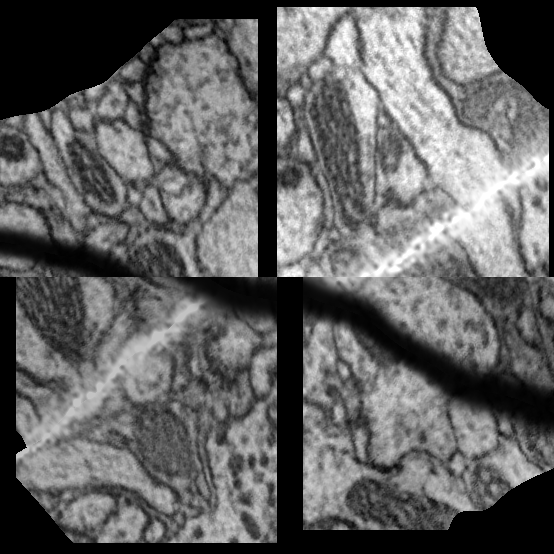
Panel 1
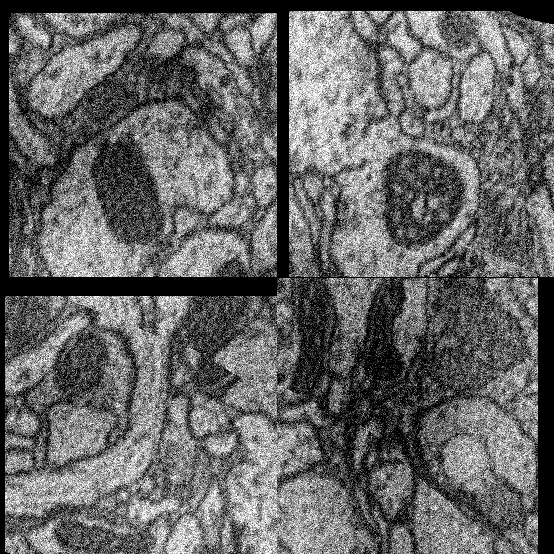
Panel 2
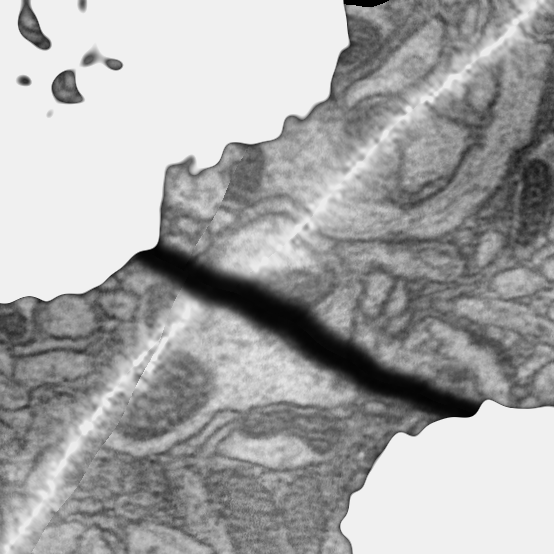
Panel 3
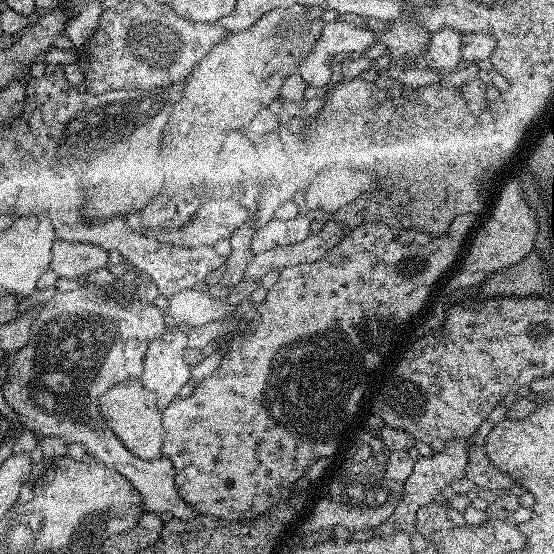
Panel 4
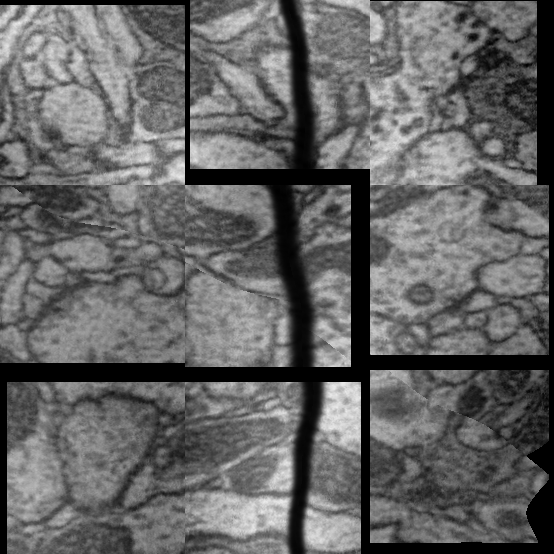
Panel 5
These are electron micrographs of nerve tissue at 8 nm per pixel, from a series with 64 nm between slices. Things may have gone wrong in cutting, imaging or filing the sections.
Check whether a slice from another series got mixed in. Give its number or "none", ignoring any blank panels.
4

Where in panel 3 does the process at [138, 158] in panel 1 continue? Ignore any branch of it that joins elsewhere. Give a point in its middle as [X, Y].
[517, 282]

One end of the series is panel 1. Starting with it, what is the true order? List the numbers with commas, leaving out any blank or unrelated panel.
1, 5, 2, 3

